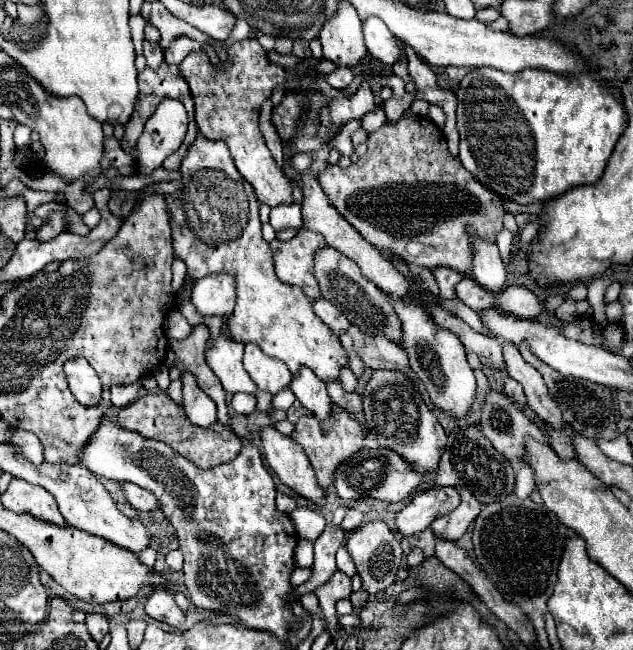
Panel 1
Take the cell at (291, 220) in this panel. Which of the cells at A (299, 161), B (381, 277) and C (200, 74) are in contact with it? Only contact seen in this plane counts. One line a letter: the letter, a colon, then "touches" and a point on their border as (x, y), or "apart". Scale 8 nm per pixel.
A: apart
B: touches (301, 215)
C: touches (282, 203)

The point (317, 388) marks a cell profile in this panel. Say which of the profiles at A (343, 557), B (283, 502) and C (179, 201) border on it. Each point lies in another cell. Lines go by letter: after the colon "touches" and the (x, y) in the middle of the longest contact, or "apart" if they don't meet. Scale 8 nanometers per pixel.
A: apart
B: apart
C: touches (312, 371)

